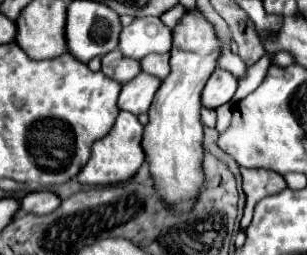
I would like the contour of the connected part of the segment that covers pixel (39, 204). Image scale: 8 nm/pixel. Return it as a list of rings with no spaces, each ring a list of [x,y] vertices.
[[[29,192],[19,202],[21,210],[29,214],[49,214],[61,204],[61,200],[53,192]]]

